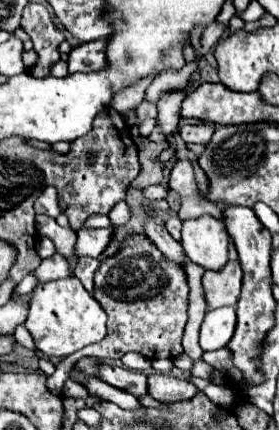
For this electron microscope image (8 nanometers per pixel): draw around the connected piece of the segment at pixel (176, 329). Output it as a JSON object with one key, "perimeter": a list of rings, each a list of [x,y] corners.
{"perimeter":[[[133,235],[121,245],[121,251],[115,257],[101,261],[95,273],[95,299],[109,317],[107,337],[87,345],[69,359],[75,363],[79,357],[95,355],[99,359],[117,361],[117,357],[123,357],[129,351],[141,353],[147,359],[175,359],[183,353],[181,337],[187,323],[187,295],[189,285],[185,271],[173,261],[167,261],[147,237]]]}

